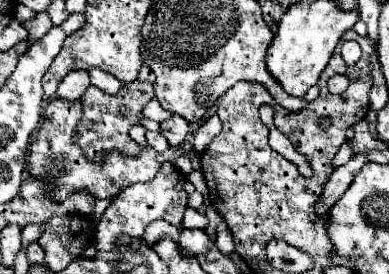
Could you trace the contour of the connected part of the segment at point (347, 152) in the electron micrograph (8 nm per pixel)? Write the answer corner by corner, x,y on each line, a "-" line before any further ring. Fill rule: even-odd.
347,141
347,143
339,149
339,153
335,155
335,159
333,159
333,167
345,165
345,163
351,159
351,155
353,155
353,151
351,151
351,141

